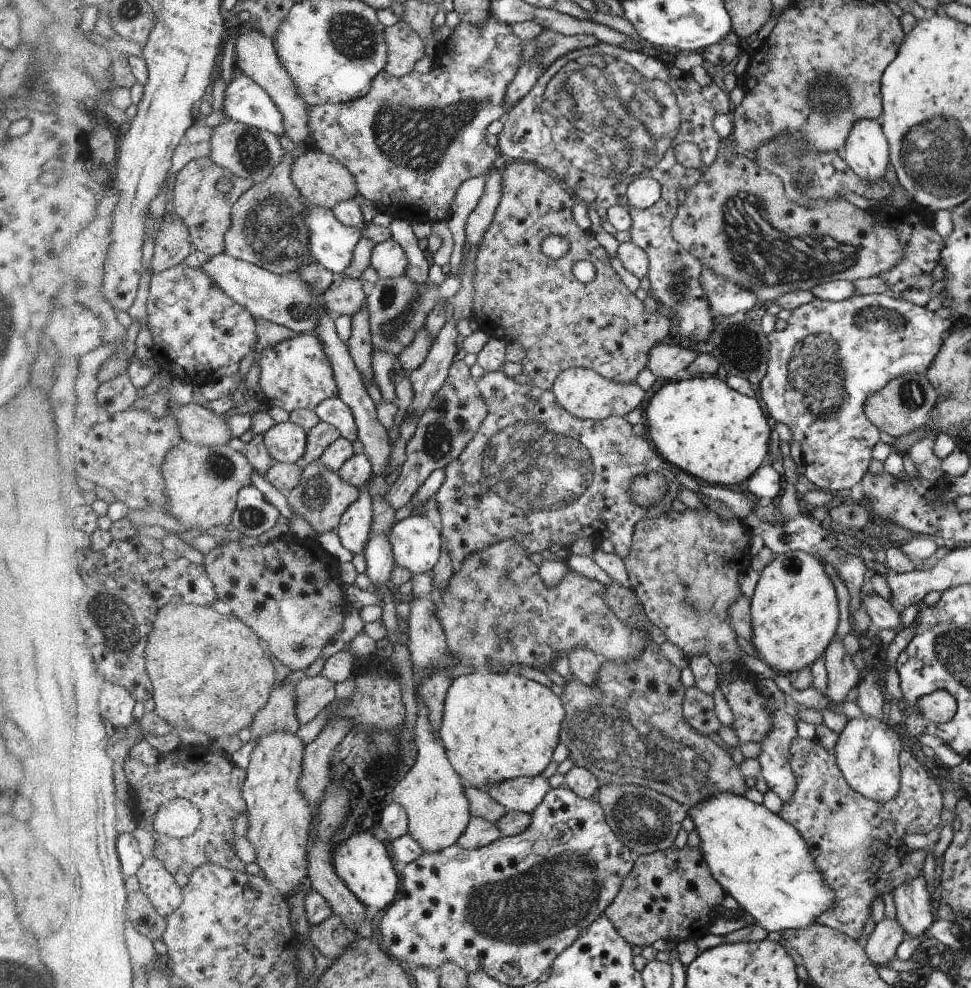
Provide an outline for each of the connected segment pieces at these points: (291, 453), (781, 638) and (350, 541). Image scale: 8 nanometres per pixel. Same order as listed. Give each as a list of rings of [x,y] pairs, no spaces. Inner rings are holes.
[[[294,421],[274,425],[264,434],[271,456],[281,463],[300,463],[307,453],[309,432]]]
[[[788,551],[774,556],[760,574],[754,594],[751,597],[751,621],[753,633],[750,642],[758,657],[776,673],[790,673],[810,668],[825,654],[826,647],[836,636],[838,626],[838,596],[830,577],[824,571],[824,562],[820,562],[810,553]]]
[[[368,482],[363,485],[356,502],[341,516],[341,522],[335,529],[342,546],[353,555],[362,553],[368,534],[372,534],[373,496],[369,493]]]

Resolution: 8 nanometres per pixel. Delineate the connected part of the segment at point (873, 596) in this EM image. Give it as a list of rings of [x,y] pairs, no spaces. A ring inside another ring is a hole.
[[[861,592],[861,606],[871,618],[871,624],[876,631],[881,629],[896,630],[900,626],[900,612],[898,612],[890,601],[885,600],[877,593]]]

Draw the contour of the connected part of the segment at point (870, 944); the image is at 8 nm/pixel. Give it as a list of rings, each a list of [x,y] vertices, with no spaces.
[[[884,917],[870,933],[866,944],[866,954],[872,964],[879,967],[888,965],[896,958],[896,948],[906,939],[905,930],[894,918]]]

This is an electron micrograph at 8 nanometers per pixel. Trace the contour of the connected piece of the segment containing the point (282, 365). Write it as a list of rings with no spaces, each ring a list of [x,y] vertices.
[[[301,333],[296,340],[287,340],[257,357],[262,370],[260,384],[268,407],[279,406],[293,413],[295,410],[313,409],[318,403],[338,396],[333,365],[315,333]]]

